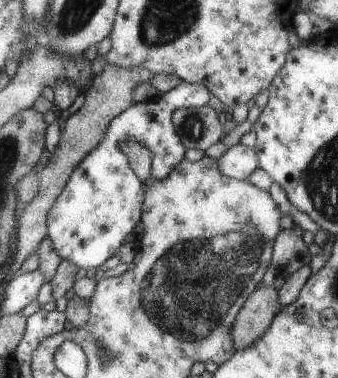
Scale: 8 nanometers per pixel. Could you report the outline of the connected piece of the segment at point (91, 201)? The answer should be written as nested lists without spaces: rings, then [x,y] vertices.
[[[181,82],[176,85],[171,91],[164,94],[159,94],[151,101],[135,102],[133,101],[129,108],[119,113],[111,123],[107,125],[107,131],[103,133],[103,139],[99,141],[99,145],[91,149],[89,153],[71,172],[70,179],[67,180],[66,187],[59,193],[59,197],[55,203],[51,205],[51,209],[47,212],[47,237],[51,239],[55,253],[60,259],[67,259],[69,263],[81,269],[97,269],[103,266],[103,262],[115,254],[117,247],[125,241],[125,237],[133,231],[133,227],[137,225],[139,217],[142,215],[143,201],[143,183],[141,179],[133,174],[133,170],[129,167],[127,157],[121,151],[121,145],[125,139],[135,139],[137,143],[148,149],[151,155],[151,177],[161,181],[165,179],[171,171],[183,159],[182,141],[179,141],[177,130],[171,121],[171,113],[174,113],[179,108],[198,108],[205,106],[209,101],[209,90],[206,86],[197,82]]]

